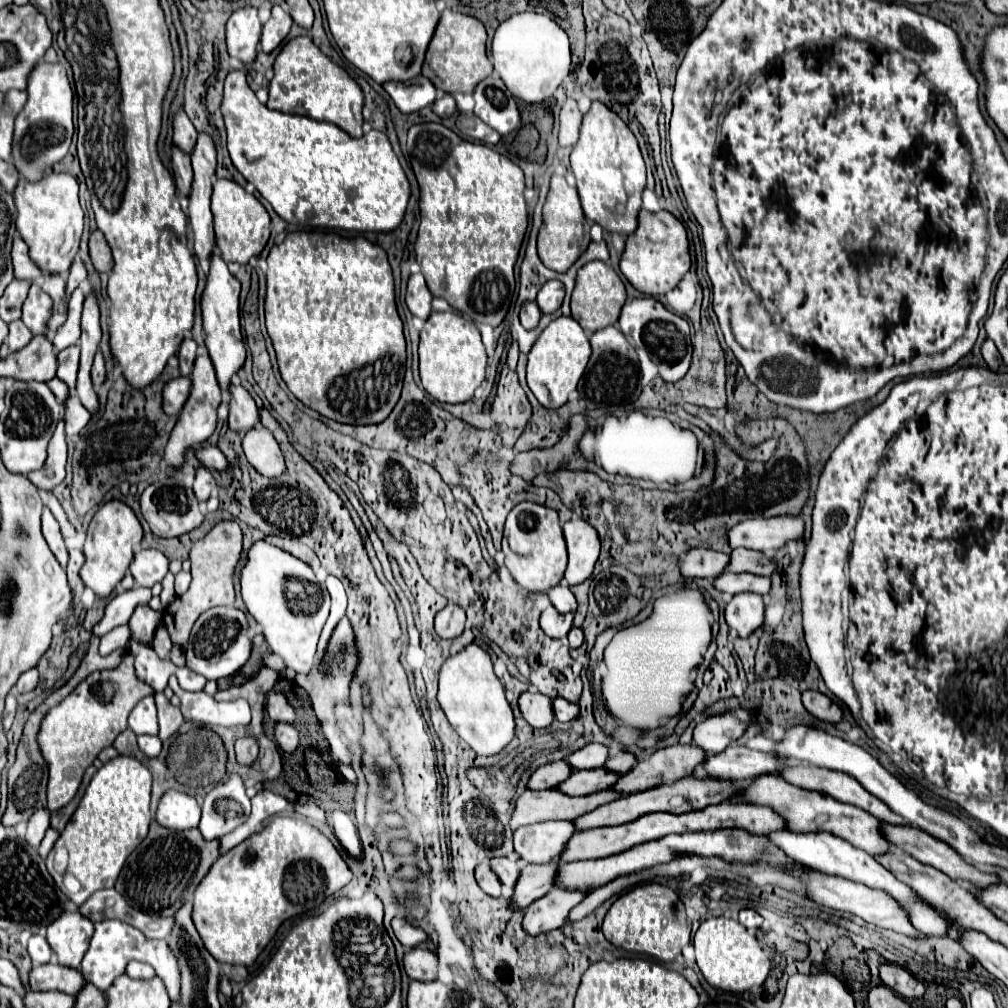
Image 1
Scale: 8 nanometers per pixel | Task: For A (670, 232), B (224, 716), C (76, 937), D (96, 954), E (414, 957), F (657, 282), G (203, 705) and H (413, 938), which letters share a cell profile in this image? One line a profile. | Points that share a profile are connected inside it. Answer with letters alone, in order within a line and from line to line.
A F
B G
C
D
E
H

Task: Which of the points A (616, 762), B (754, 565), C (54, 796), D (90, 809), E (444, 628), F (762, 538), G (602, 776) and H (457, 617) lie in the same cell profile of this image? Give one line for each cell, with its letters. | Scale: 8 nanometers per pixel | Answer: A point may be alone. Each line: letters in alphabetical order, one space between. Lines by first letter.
A
B
C
D
E H
F
G

